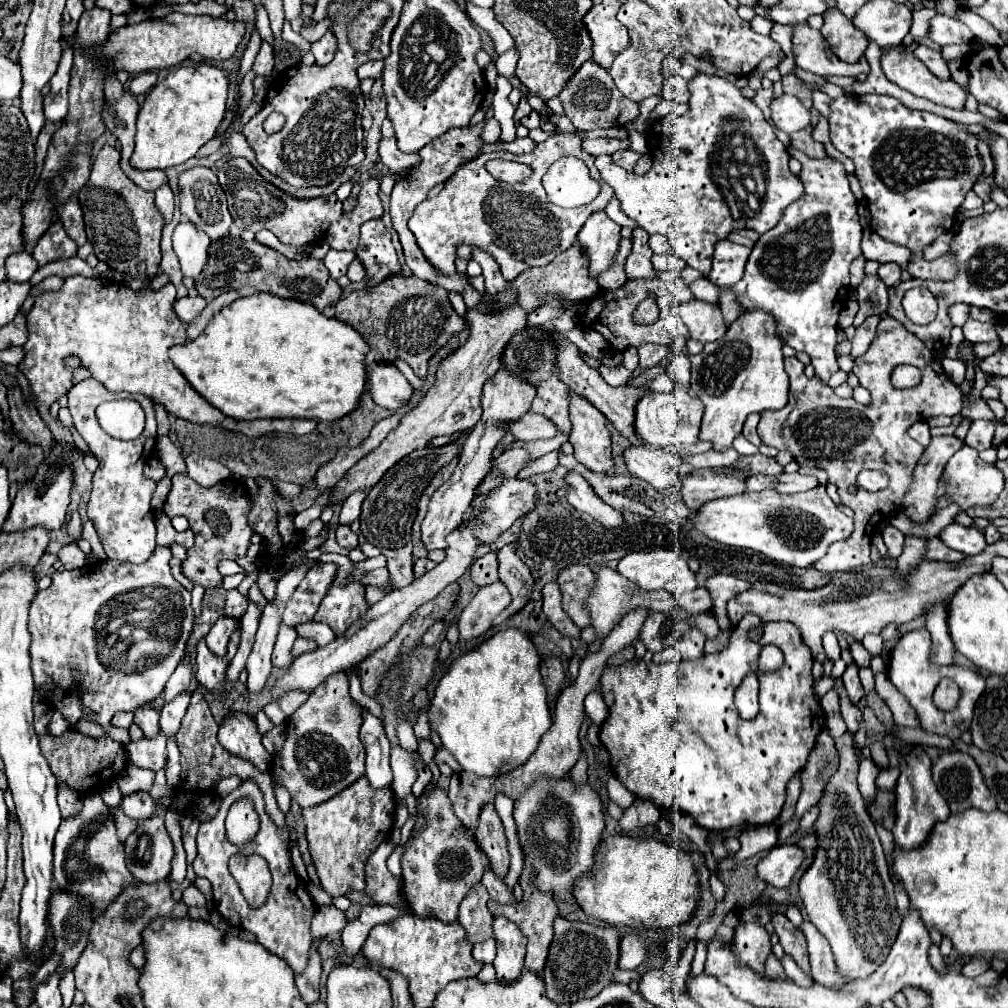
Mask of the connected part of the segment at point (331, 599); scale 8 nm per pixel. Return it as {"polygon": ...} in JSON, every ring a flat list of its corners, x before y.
{"polygon":[[358,582,352,584,332,584,324,600,320,602,320,608,316,616,310,622,324,622,328,624,336,636,342,636,350,624,358,620,360,614,368,610,368,604,364,600,364,586]]}

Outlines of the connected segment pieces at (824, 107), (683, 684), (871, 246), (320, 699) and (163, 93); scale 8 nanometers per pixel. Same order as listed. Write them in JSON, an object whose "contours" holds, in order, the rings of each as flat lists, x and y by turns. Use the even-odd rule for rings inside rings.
{"contours":[[[814,90,814,92,812,92,812,106,814,106,822,116,828,116,828,112,830,112,828,102,830,102,830,98,828,98,824,92,820,92,820,90]],[[748,614,744,616,738,624,736,624,736,630,732,632,732,638,728,642,728,646,724,648,724,652,716,652,716,654,708,654,708,656,700,656,698,660,680,660,678,664,674,662,667,662,666,664,644,664,642,660,640,662,626,662,626,666,608,666,604,676,602,676,602,692,612,692,616,696,616,702,608,714,608,718,604,720,602,724,602,730,600,730,600,740,604,744,604,748,608,750,610,754,610,768,614,770,612,774,638,798,642,800,652,800,656,806,660,808,680,808,684,814,692,816,702,828,706,828,708,832,720,832,720,830,728,830,732,826,768,826,772,824,780,812,782,812,782,804,786,800,786,784,788,780,804,768,806,760,808,760,808,754,810,750,814,748,816,744,816,738,818,738,818,732,822,730,824,726,824,710,816,698,816,692,814,692,814,678,812,678,812,652,810,648,804,644,802,640,802,634,800,630,792,624,792,622,766,622,764,624,764,634,760,638,760,642,750,642,746,638,746,630,754,624,758,624,760,616,754,616,754,614],[766,644,774,644,778,646,782,652,784,652,784,666,774,670,774,672,760,672,756,666,754,666,754,660,760,656,760,650,762,646],[746,674,758,674,758,682,760,682,760,712,754,720,742,720,738,716,738,710,734,706,734,690,740,686,742,678]],[[864,228,862,234,862,252,866,256,866,260,878,260,878,262,898,262,902,266,902,270,906,270,910,258,912,258,912,250,904,248,904,246,896,246,894,242,886,242,880,240,880,236,876,232,872,232,870,228]],[[346,672,328,676,290,716,286,742,272,772,300,808,322,804,364,776,364,744,360,742,362,708,348,694]],[[182,66,170,72,158,82,138,112,136,124,136,148,132,154,132,166,140,170,166,170,176,164,184,164,196,156,202,144,216,136,218,124,224,120,228,98,228,72,210,66]]]}

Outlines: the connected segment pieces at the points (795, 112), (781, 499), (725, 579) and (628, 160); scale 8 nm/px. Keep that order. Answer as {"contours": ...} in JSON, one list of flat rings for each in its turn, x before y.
{"contours":[[[780,96,772,100,770,104,772,110,772,122,776,128,784,130,786,134,798,132,810,124,810,112,796,100,796,96]],[[824,486,794,494,782,494,776,490,748,490,738,496,714,498,702,504,690,520,698,532,714,542,720,542,724,546,748,548,776,562,798,568,812,566,826,554,832,542,848,540,854,530,852,518,836,508]],[[718,574,718,576,708,578,704,586,712,592,714,614,716,614,716,622,718,622,720,630,728,630,728,628,732,626,732,622,730,622,730,618,728,618,726,604,728,604,728,600,734,598,736,594,750,590,750,588,752,588,750,582,740,580,740,578,736,578,736,576,730,576,730,574]],[[620,150,620,152,614,152,614,154,612,154,612,160,614,160,618,166,622,166,624,170,632,172,632,168,634,168,634,164,636,164,636,160,638,160,640,156,642,156,642,154,638,154,638,152,634,152,634,150]]]}

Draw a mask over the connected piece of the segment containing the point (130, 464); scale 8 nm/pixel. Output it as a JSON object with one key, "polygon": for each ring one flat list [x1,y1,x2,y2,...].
{"polygon":[[88,378,68,390,68,410,74,420,74,426,90,446,90,452,100,460,98,470,92,474,92,492,90,492,90,502,86,502,86,514,94,522,100,544,108,558,144,562,148,560,148,554,152,554,152,548,156,548,156,526,150,510,150,498,156,488,156,482,144,478,144,472,142,472,148,456,156,448,156,416,154,416,154,406,150,398,146,398,144,394,126,392,124,398,134,398,138,404,144,404,146,428,136,440,130,440,130,442,116,440,100,428,94,414,98,404,114,398,118,396,106,390,94,378]]}

